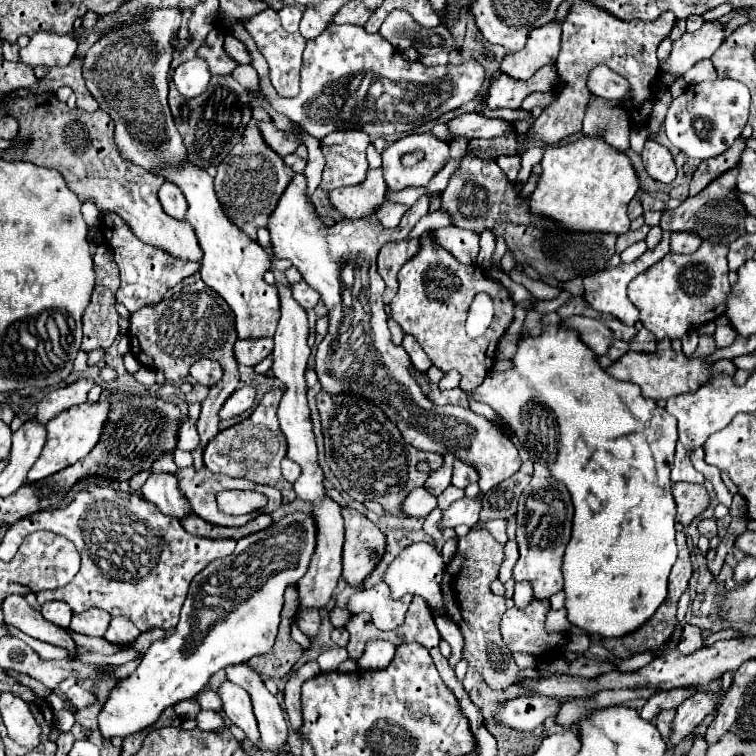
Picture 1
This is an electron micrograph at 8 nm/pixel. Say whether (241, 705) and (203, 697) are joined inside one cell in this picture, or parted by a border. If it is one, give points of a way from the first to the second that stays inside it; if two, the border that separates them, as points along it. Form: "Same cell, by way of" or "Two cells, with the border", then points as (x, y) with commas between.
Two cells, with the border (216, 693), (220, 697), (220, 700), (222, 701), (222, 709)

